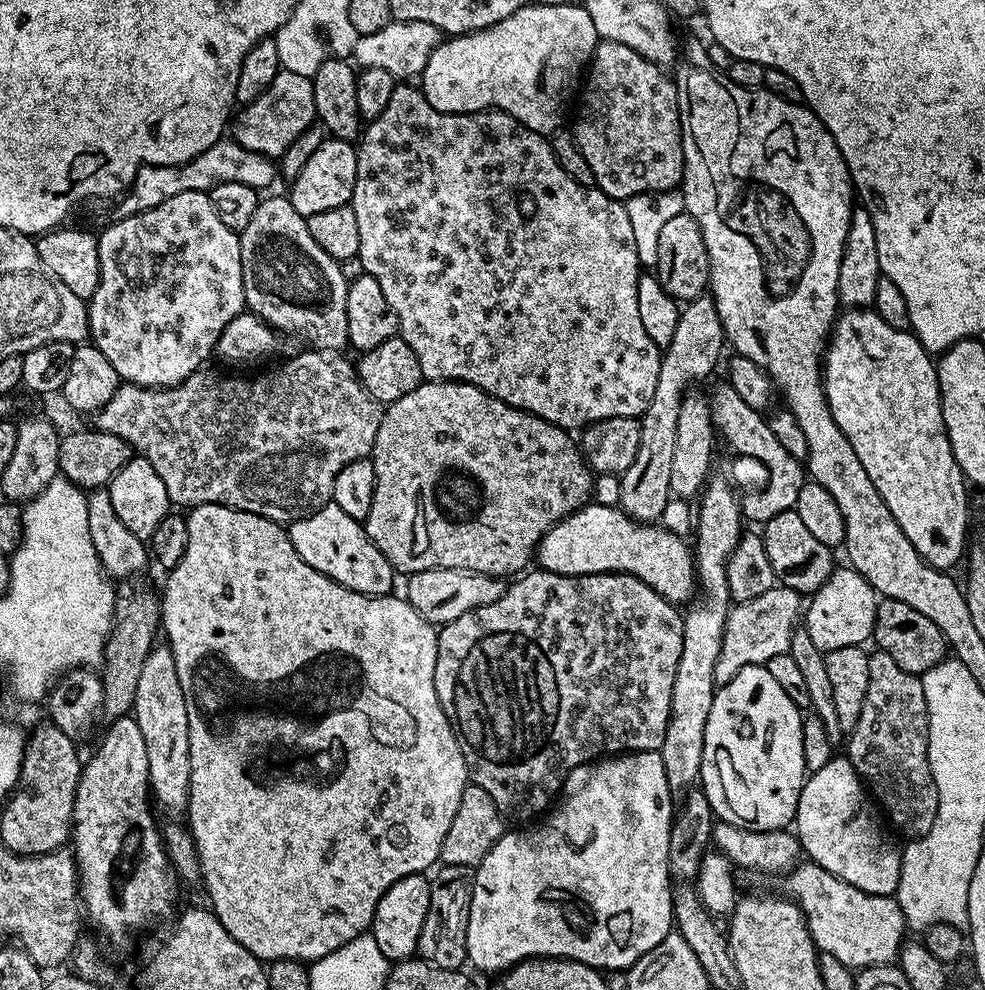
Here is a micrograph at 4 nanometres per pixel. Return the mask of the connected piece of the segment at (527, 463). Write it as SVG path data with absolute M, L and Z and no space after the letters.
M459 380L422 382L417 388L410 390L410 394L402 394L402 398L383 409L370 457L376 485L370 514L362 521L364 532L372 539L374 546L378 546L380 553L392 563L397 573L411 574L435 568L457 568L481 572L487 576L515 577L533 563L536 547L539 546L542 537L560 520L589 503L594 473L584 461L584 454L580 451L577 441L568 436L571 435L558 425L543 420L541 416L535 416L532 412L523 412L521 408L510 406L494 398L489 392L475 388L473 384L461 384Z

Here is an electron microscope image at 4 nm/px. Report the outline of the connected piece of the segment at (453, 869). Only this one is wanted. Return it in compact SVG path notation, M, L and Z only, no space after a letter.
M453 864L437 867L435 872L436 877L433 875L430 880L430 910L426 914L426 922L422 922L422 934L418 938L416 950L419 959L426 961L427 964L455 972L463 969L468 959L466 926L470 914L474 872L472 868Z

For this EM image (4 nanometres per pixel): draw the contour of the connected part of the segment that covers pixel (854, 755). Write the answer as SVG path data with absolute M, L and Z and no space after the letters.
M873 651L866 702L862 702L858 726L847 740L848 760L890 824L892 819L891 827L897 833L905 832L908 838L924 836L938 814L938 786L934 786L928 761L928 711L920 676L902 670L890 654Z

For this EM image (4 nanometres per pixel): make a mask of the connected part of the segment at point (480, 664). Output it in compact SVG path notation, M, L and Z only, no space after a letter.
M543 570L532 571L525 571L519 578L513 579L505 587L498 602L490 602L490 606L478 606L462 614L462 618L454 618L454 622L443 625L436 638L434 690L438 694L438 702L454 730L471 783L482 786L482 790L486 790L486 794L494 798L501 816L508 822L528 820L536 815L539 817L561 795L564 780L580 764L591 764L597 758L604 758L609 754L660 751L662 738L666 738L670 698L674 694L674 674L678 674L678 658L682 658L684 641L681 609L659 596L636 576L625 572L567 576Z

